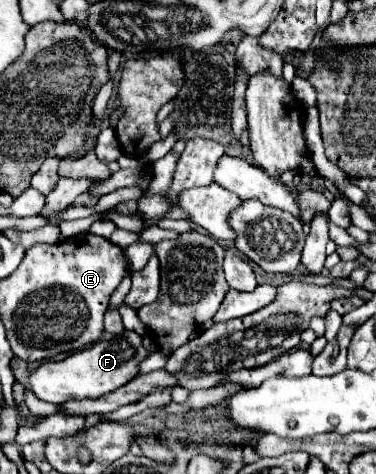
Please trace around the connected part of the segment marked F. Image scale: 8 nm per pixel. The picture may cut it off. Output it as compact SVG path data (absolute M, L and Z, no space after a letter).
M123 333L113 339L101 339L73 355L69 355L63 361L47 361L31 371L29 375L29 387L35 393L37 399L49 401L49 403L65 403L71 399L85 399L85 397L101 397L105 393L115 391L117 387L125 385L129 379L137 375L137 367L145 355L151 351L145 351L141 347L141 337L137 333Z

